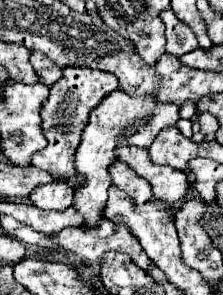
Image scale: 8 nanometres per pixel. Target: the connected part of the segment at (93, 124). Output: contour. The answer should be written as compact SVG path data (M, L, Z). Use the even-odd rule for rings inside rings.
M114 90L108 98L104 98L88 118L88 126L82 132L78 150L74 154L76 162L76 172L84 176L84 184L78 186L74 192L74 202L72 208L76 208L84 216L82 228L94 228L98 222L104 218L104 206L108 198L108 188L110 188L110 174L108 166L116 160L114 158L114 148L120 142L146 148L154 140L154 134L166 126L176 126L178 122L178 106L158 106L154 102L154 96L128 96L122 90Z

